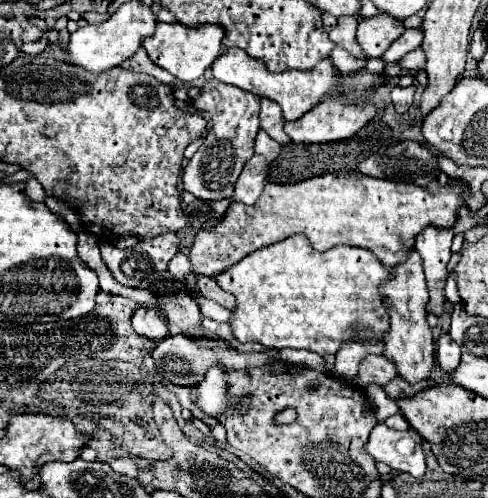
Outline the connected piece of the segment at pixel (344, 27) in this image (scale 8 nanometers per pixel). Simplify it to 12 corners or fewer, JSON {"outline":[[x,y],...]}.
{"outline":[[340,17],[330,31],[330,39],[352,57],[362,57],[356,43],[358,21]]}

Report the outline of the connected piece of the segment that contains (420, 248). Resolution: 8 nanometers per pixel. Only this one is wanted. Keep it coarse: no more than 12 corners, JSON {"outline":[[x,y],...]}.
{"outline":[[426,227],[414,249],[422,257],[430,299],[444,315],[452,229]]}

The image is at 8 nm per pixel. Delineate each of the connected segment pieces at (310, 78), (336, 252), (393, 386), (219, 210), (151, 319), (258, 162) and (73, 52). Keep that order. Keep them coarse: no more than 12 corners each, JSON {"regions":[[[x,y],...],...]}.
{"regions":[[[242,49],[212,65],[218,81],[282,107],[296,121],[324,95],[340,95],[326,57],[312,71],[272,73]],[[304,235],[216,277],[240,343],[374,343],[390,271]],[[396,377],[384,387],[392,401],[420,393],[434,381],[410,385]],[[230,199],[200,201],[186,207],[188,223],[208,231],[224,219]],[[142,305],[132,315],[138,335],[160,341],[168,337],[162,313]],[[254,155],[234,185],[234,201],[254,205],[268,161]],[[140,1],[78,27],[66,63],[100,73],[130,59],[154,33]]]}

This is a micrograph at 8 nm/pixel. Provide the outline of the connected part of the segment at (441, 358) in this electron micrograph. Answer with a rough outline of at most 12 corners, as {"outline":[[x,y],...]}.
{"outline":[[448,333],[436,339],[436,359],[446,373],[460,363],[460,347]]}

